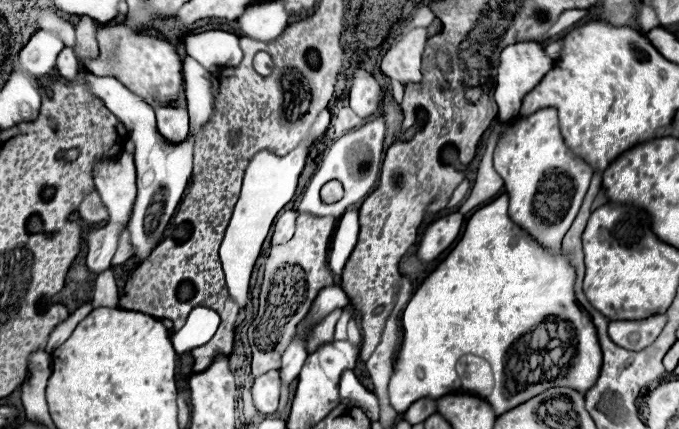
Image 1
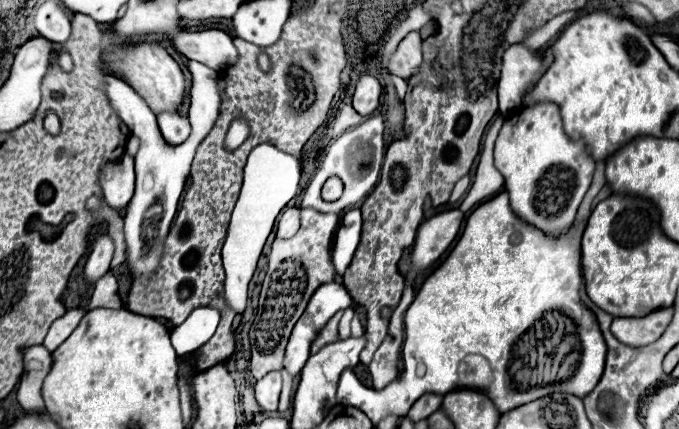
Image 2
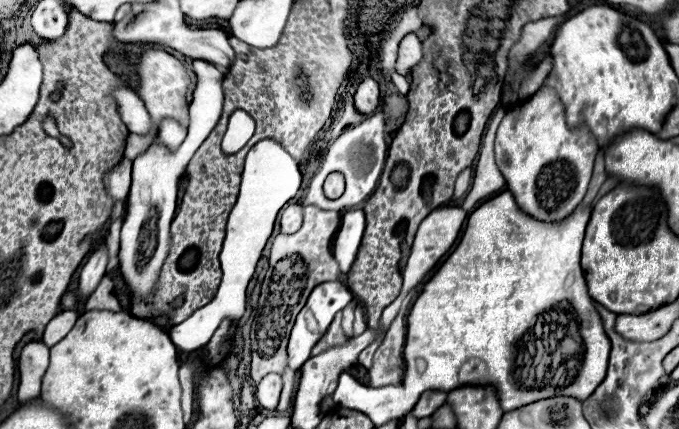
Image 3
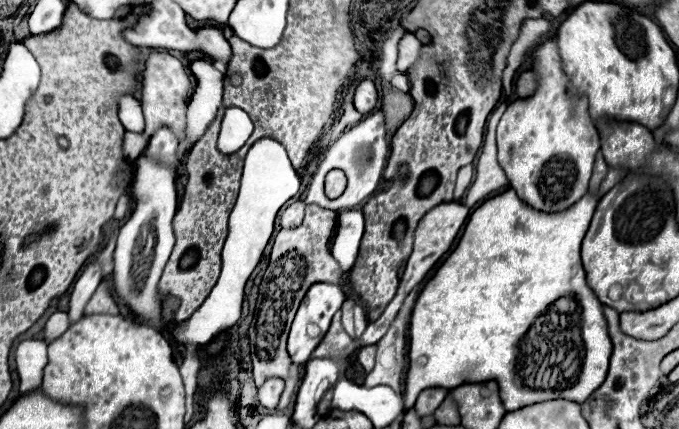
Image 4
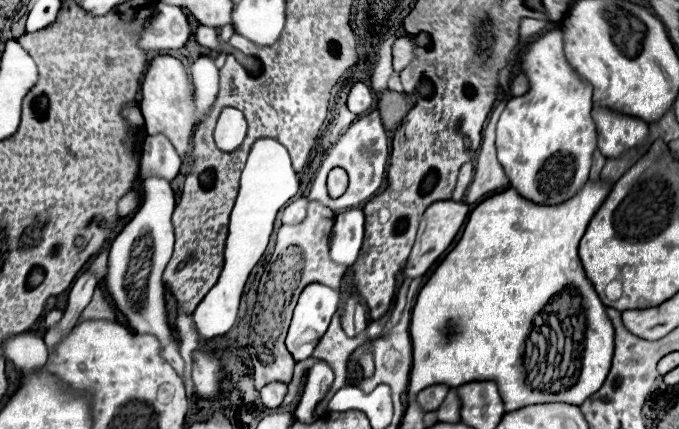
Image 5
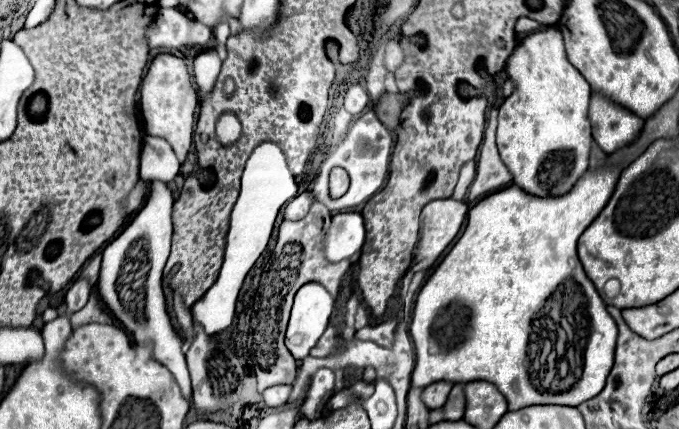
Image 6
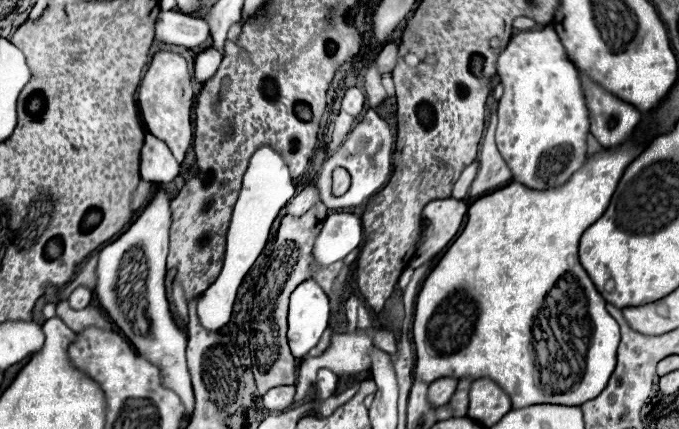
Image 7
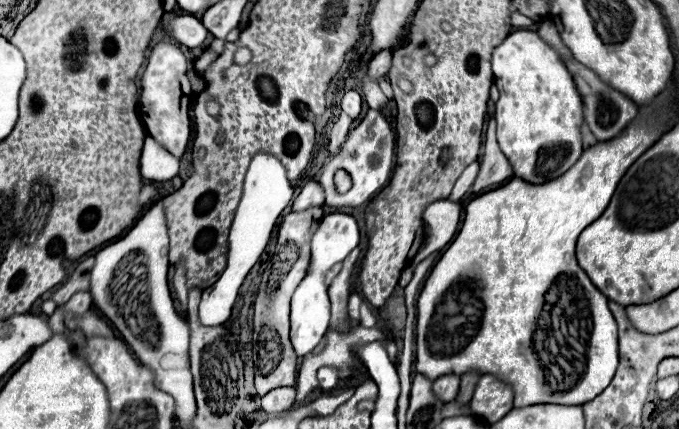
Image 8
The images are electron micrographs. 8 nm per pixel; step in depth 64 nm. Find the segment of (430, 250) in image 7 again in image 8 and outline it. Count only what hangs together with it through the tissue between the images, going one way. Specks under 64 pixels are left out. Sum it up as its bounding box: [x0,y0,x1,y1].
[412,200,462,264]

